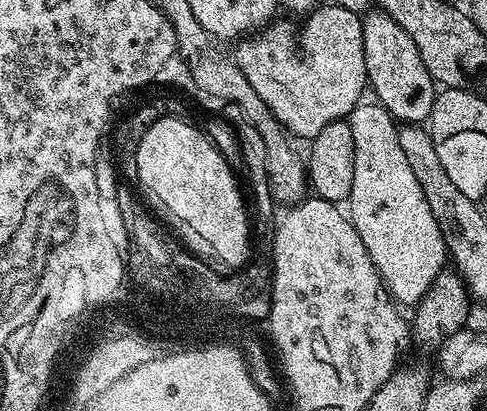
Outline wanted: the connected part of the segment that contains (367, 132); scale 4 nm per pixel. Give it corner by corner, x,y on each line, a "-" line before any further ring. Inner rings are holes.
361,101
356,104
356,110
346,116
346,122
354,133
354,185
346,200
352,224
358,237
362,237
362,245
366,245
366,253
384,286
388,288
389,295
397,304
415,305
424,298
433,281
446,267
446,252
438,222
435,221
430,206
426,203
426,196
406,161
399,144
398,123
392,114
376,101

